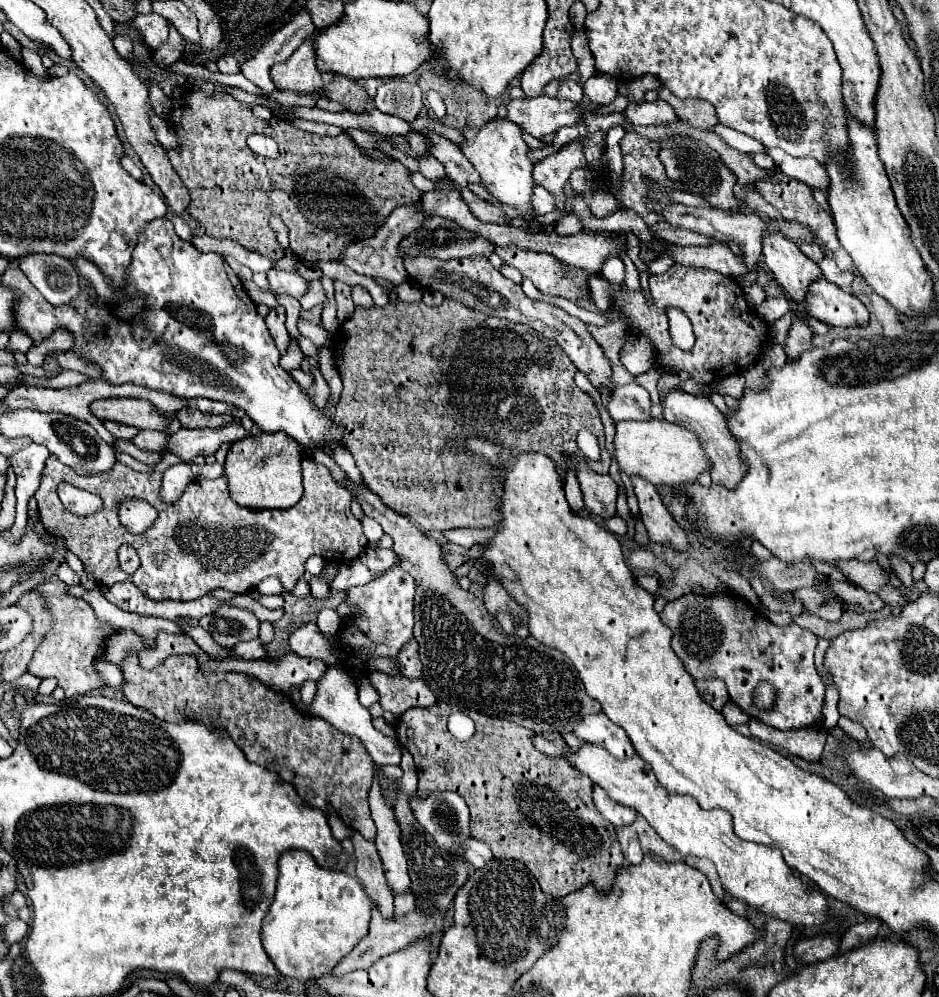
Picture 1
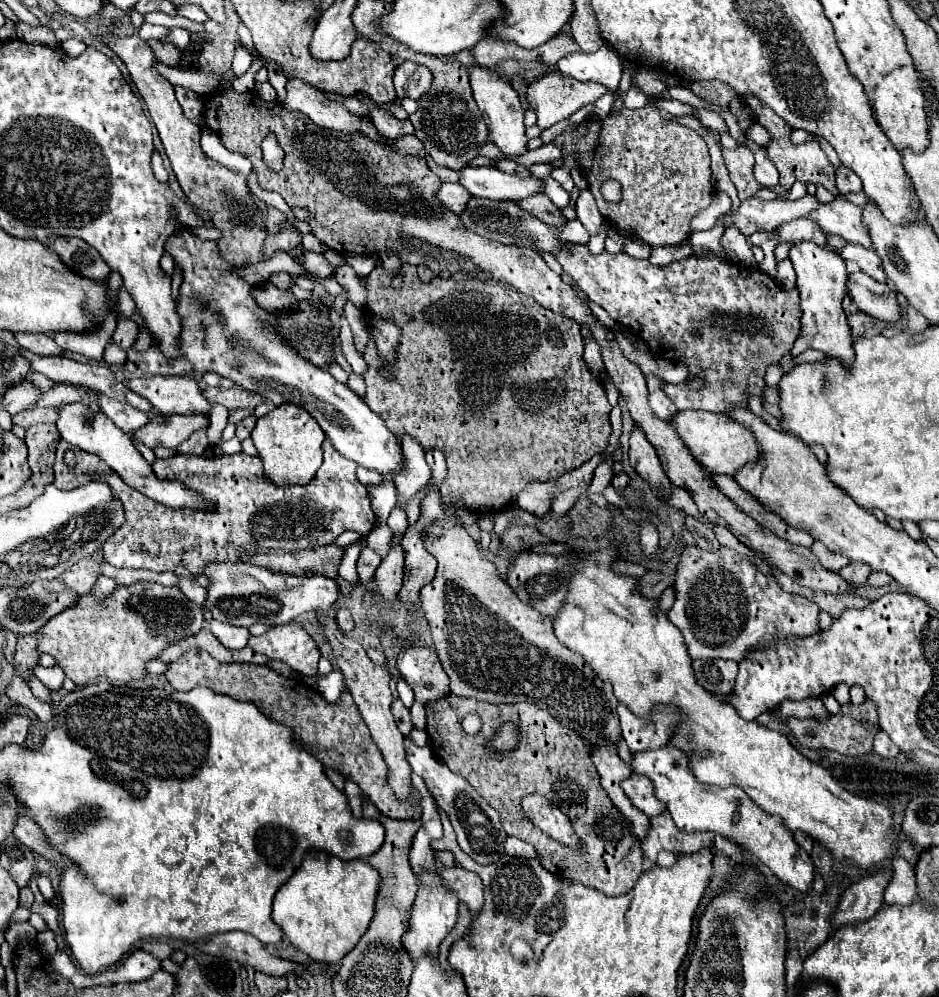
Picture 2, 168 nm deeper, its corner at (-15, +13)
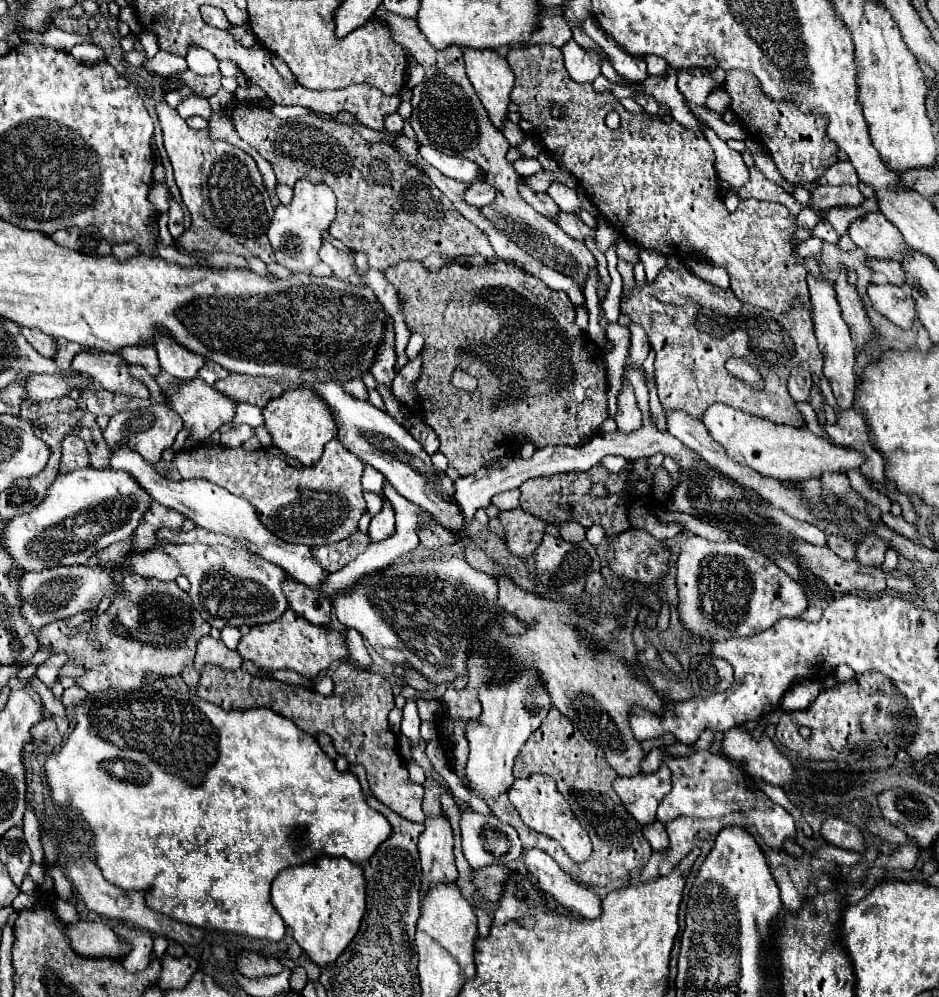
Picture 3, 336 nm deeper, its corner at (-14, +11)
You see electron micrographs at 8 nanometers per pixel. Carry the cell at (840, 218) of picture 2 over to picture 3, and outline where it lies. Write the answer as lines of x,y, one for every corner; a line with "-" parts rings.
867,212
855,218
847,234
869,258
899,260
907,250
899,230
881,212

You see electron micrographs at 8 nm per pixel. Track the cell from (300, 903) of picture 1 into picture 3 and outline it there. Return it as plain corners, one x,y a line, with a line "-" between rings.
321,856
303,866
287,868
273,880
271,904
311,962
317,966
333,964
355,938
365,914
363,868
347,858
333,856

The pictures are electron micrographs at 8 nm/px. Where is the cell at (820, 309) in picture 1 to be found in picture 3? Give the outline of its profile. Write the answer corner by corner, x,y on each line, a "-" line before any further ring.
871,284
867,288
873,308
899,328
911,328
915,320
915,302
911,296
893,284

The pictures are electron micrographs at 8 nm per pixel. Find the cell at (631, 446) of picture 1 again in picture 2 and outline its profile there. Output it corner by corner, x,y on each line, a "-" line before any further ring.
680,410
672,424
676,426
678,436
686,444
686,448
692,452
692,456
710,472
716,474
736,474
746,464
760,460
760,446
754,438
754,434
734,422
728,414
714,414
714,412
702,412
702,410

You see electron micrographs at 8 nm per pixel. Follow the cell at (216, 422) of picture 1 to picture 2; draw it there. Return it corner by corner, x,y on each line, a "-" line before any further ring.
234,386
234,388
228,388
228,390
224,390
224,388
206,388
204,396
212,404
222,404
228,410
234,410
234,408
254,410
258,404
264,402
264,398
260,398
260,394
252,394
252,392
248,392
240,386

